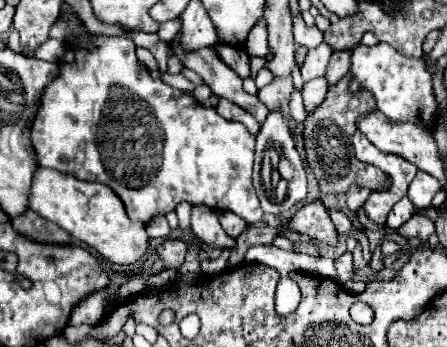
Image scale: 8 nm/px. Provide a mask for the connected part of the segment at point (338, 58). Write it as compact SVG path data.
M342 49L342 51L334 51L330 63L328 63L328 71L326 71L326 79L330 85L334 85L340 77L344 77L350 71L352 65L352 53L350 49Z

